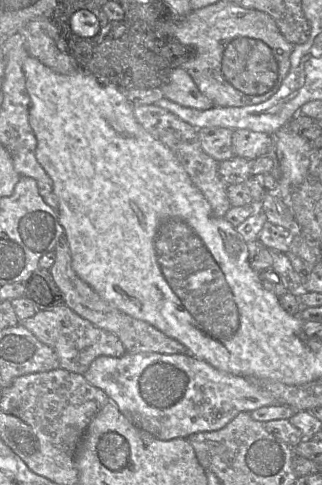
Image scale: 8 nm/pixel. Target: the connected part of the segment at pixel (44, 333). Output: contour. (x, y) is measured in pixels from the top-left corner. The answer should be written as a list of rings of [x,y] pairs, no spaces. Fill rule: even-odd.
[[[65,304],[50,310],[39,310],[33,317],[20,323],[40,342],[54,350],[60,368],[73,373],[84,375],[99,356],[121,357],[126,353],[121,340],[115,334],[95,326]]]

